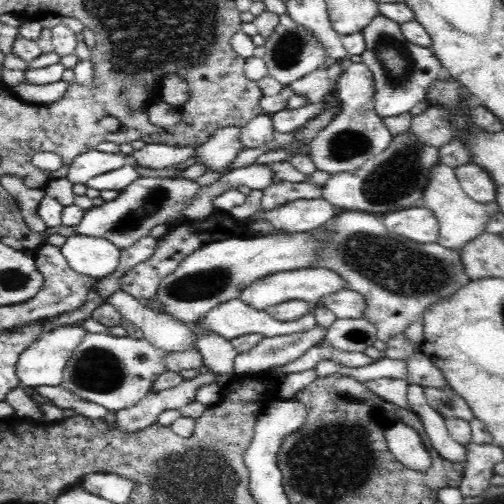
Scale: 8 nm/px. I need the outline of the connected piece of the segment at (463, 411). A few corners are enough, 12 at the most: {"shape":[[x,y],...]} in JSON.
{"shape":[[452,388],[423,391],[430,407],[443,418],[466,422],[475,416]]}

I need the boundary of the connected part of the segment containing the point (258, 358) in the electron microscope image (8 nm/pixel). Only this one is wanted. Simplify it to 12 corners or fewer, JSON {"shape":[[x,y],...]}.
{"shape":[[326,328],[256,338],[234,357],[234,374],[294,362],[325,338]]}

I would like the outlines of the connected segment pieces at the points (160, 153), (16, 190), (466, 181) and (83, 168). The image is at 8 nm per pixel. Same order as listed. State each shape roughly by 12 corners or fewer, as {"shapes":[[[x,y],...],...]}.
{"shapes":[[[146,144],[136,164],[162,170],[194,157],[199,145]],[[2,176],[1,184],[16,200],[20,215],[34,233],[47,237],[38,215],[47,195],[22,181]],[[472,162],[455,176],[463,192],[479,204],[496,201],[486,170]],[[93,149],[74,158],[66,178],[86,185],[90,178],[118,170],[126,155]]]}

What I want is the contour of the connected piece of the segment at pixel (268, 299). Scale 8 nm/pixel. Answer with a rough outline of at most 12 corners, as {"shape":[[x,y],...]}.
{"shape":[[324,267],[275,272],[239,296],[256,310],[345,290]]}

